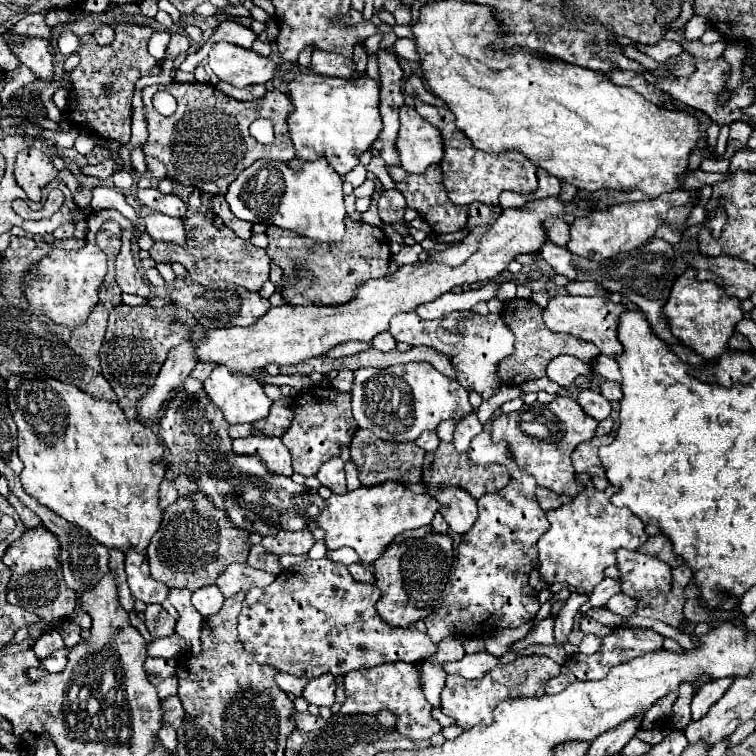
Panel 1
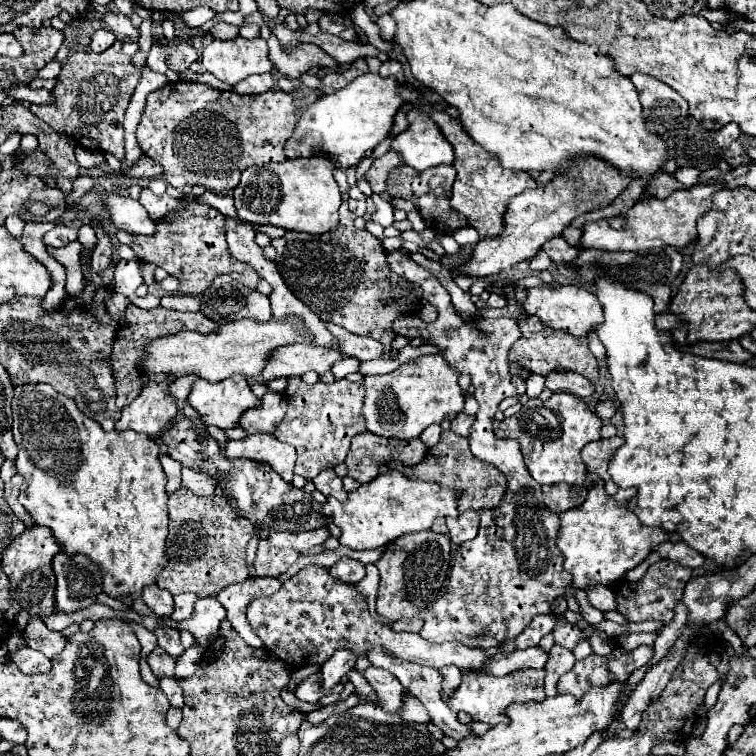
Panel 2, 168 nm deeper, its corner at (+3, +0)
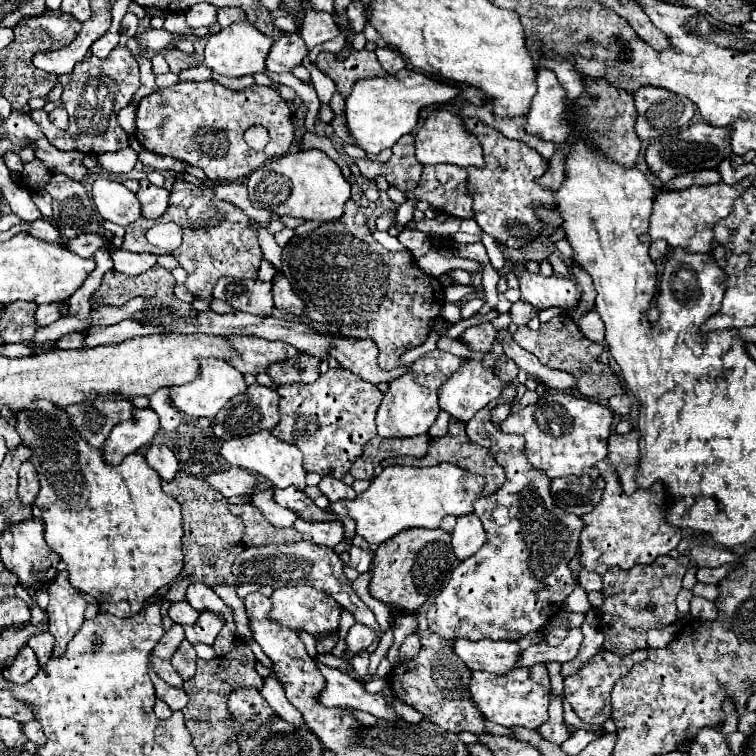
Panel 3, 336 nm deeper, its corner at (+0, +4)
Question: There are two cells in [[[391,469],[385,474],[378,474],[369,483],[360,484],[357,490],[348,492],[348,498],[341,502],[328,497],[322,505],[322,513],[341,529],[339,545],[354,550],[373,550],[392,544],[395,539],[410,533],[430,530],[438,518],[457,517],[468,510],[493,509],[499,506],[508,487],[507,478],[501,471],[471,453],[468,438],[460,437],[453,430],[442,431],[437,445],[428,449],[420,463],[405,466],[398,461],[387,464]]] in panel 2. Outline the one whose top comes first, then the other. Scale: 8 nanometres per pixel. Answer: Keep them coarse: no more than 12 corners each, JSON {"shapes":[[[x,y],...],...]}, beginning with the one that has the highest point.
{"shapes":[[[442,431],[407,479],[453,488],[460,512],[498,507],[505,475]],[[389,470],[328,497],[339,545],[373,550],[460,515],[457,491]]]}

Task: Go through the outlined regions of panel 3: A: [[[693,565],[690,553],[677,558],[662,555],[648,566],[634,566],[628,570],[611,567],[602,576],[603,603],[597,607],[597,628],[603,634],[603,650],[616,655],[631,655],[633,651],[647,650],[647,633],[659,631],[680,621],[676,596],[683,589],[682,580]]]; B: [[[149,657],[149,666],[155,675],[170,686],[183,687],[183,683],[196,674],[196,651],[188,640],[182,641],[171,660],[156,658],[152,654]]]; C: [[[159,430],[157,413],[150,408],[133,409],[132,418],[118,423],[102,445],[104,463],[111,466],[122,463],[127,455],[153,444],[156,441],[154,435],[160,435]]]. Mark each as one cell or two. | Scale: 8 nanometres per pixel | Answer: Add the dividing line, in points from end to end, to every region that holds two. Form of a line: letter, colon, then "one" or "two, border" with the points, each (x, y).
A: one
B: two, border (171, 660), (171, 666), (184, 682)
C: one

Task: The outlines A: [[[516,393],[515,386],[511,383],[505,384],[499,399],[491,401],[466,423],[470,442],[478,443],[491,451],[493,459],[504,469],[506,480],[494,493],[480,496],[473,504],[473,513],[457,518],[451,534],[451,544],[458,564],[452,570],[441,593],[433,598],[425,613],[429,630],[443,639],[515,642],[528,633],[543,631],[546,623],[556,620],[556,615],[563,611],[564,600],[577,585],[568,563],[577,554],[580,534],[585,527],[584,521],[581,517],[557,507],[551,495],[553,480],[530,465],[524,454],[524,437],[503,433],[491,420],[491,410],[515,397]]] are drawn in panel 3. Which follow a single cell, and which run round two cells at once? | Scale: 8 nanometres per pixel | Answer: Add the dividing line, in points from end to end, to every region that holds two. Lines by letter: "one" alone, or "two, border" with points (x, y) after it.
A: two, border (473, 513), (477, 516), (483, 527), (485, 538), (481, 547), (476, 552), (458, 562)

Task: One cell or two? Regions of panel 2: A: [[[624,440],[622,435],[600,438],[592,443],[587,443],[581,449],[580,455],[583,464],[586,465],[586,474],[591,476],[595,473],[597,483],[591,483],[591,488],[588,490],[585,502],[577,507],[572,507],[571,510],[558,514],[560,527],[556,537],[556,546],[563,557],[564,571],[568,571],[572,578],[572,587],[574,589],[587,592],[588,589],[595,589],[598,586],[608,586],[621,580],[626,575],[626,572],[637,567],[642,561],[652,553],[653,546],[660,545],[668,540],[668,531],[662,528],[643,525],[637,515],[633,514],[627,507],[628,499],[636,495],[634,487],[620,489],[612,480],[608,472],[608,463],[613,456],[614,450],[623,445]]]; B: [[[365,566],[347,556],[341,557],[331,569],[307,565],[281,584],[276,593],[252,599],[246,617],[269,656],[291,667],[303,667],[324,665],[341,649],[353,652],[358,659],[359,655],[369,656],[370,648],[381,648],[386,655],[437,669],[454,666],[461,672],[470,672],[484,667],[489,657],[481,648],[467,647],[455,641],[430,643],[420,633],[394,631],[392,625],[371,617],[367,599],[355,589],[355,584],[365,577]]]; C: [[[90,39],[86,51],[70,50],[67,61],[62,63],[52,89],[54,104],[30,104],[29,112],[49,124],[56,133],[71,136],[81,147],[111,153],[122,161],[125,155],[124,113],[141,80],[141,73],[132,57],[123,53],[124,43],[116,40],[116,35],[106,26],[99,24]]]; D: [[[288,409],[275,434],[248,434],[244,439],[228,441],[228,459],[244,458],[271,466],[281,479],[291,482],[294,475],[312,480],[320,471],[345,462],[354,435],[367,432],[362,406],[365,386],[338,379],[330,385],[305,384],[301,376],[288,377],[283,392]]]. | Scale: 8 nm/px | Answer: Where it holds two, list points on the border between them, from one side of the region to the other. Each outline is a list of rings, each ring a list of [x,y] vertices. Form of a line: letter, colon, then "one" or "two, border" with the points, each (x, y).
A: two, border (597, 479), (603, 483), (603, 489), (609, 494), (613, 494), (618, 488)
B: two, border (329, 569), (328, 571), (335, 578), (354, 584)
C: two, border (115, 39), (107, 48), (100, 52), (88, 49)
D: two, border (274, 436), (288, 443), (295, 451), (294, 474)

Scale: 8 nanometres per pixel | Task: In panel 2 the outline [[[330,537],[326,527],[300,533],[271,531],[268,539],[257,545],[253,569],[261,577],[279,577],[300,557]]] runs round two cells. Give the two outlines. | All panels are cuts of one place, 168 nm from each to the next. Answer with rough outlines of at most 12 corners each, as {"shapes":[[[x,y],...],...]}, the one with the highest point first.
{"shapes":[[[326,527],[300,533],[271,531],[279,549],[307,554],[330,537]],[[257,545],[253,569],[279,577],[300,557],[295,550]]]}

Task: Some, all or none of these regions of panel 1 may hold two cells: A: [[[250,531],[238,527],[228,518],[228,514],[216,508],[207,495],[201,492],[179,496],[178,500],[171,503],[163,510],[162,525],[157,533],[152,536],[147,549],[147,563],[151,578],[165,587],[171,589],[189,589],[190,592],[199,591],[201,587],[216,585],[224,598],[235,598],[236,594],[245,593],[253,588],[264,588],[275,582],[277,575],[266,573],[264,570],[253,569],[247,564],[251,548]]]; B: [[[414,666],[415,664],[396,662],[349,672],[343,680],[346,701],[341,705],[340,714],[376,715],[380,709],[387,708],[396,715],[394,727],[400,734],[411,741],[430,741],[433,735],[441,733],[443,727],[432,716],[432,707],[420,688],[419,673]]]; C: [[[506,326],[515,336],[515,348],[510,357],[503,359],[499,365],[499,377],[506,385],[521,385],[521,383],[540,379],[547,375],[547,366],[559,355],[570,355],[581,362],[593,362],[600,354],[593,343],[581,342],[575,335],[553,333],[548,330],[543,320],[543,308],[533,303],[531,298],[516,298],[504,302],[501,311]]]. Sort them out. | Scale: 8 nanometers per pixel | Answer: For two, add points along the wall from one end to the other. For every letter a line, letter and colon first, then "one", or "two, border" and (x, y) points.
A: two, border (246, 563), (232, 563), (215, 580), (215, 584)
B: one
C: one

